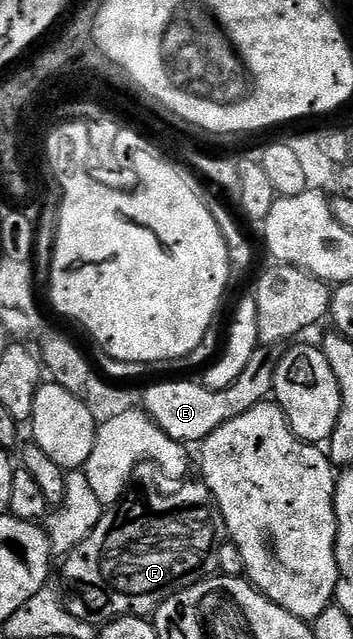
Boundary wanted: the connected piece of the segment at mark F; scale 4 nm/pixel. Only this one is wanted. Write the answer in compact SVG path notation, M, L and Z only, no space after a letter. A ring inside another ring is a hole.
M203 482L188 483L181 483L177 487L181 488L169 496L163 496L160 492L147 496L144 492L129 491L121 503L103 513L93 532L63 557L64 580L68 583L66 607L70 615L92 622L107 622L130 615L147 617L178 590L206 580L217 571L218 550L225 531L224 519L220 517L220 509L208 485Z

